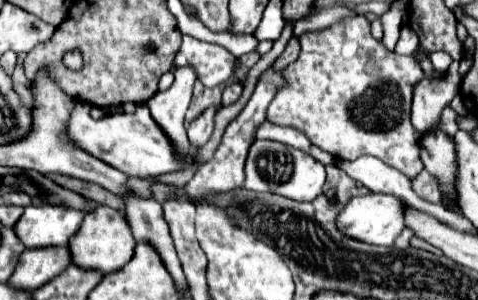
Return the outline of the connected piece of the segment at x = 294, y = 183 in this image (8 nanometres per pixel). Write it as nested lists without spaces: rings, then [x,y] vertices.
[[[257,139],[247,155],[245,163],[245,189],[255,193],[277,193],[293,201],[313,201],[325,183],[325,167],[315,161],[309,153],[293,149],[277,141]]]

